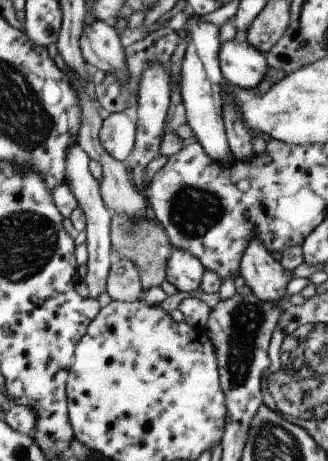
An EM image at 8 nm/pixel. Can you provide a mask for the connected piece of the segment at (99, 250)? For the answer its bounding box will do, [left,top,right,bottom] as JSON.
[66,144,113,299]

